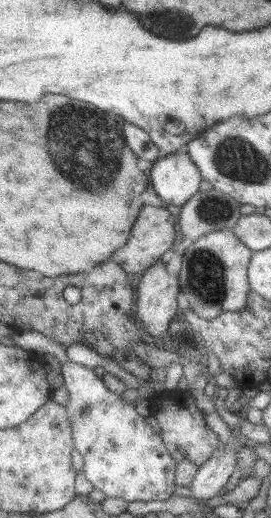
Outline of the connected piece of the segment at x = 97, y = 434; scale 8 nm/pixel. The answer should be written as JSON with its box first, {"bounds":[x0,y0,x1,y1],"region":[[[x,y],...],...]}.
{"bounds":[60,361,175,501],"region":[[[65,361],[60,365],[64,386],[69,392],[66,412],[71,427],[71,439],[74,449],[82,456],[82,471],[86,480],[93,488],[102,491],[106,497],[121,498],[129,501],[164,500],[173,494],[175,460],[163,446],[161,437],[148,427],[143,416],[133,410],[135,403],[121,400],[119,395],[110,392],[103,386],[101,378],[97,377],[91,368]]]}

